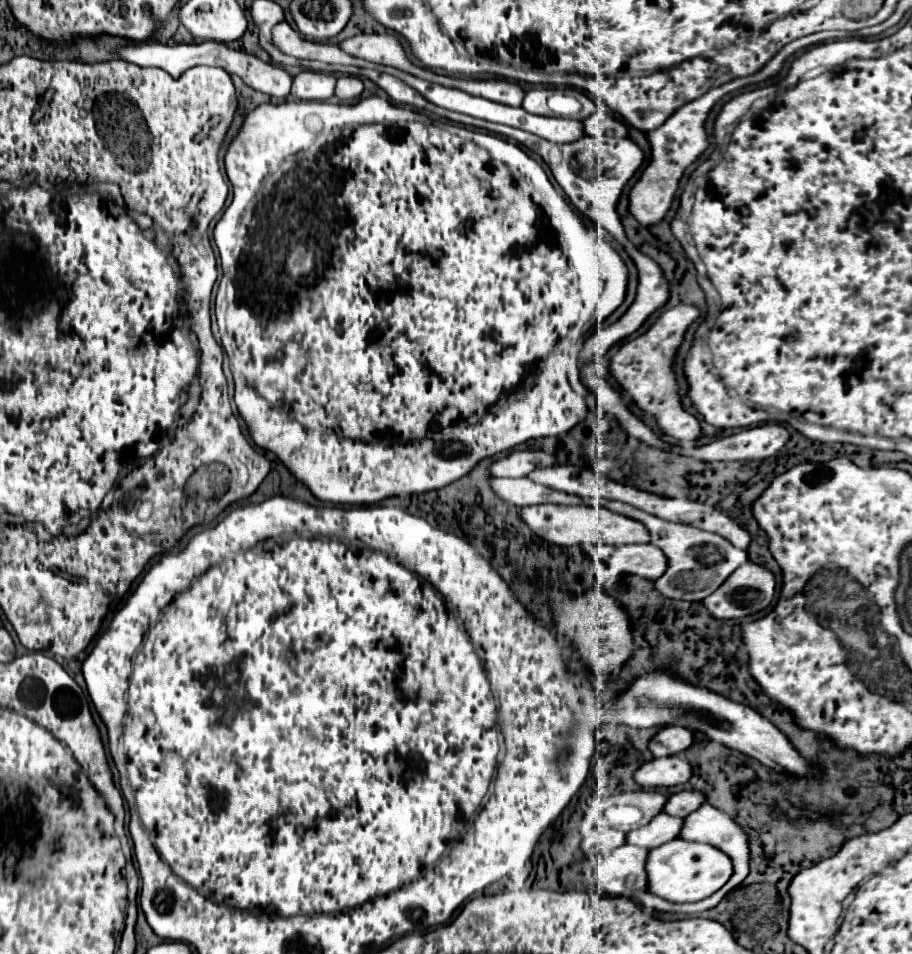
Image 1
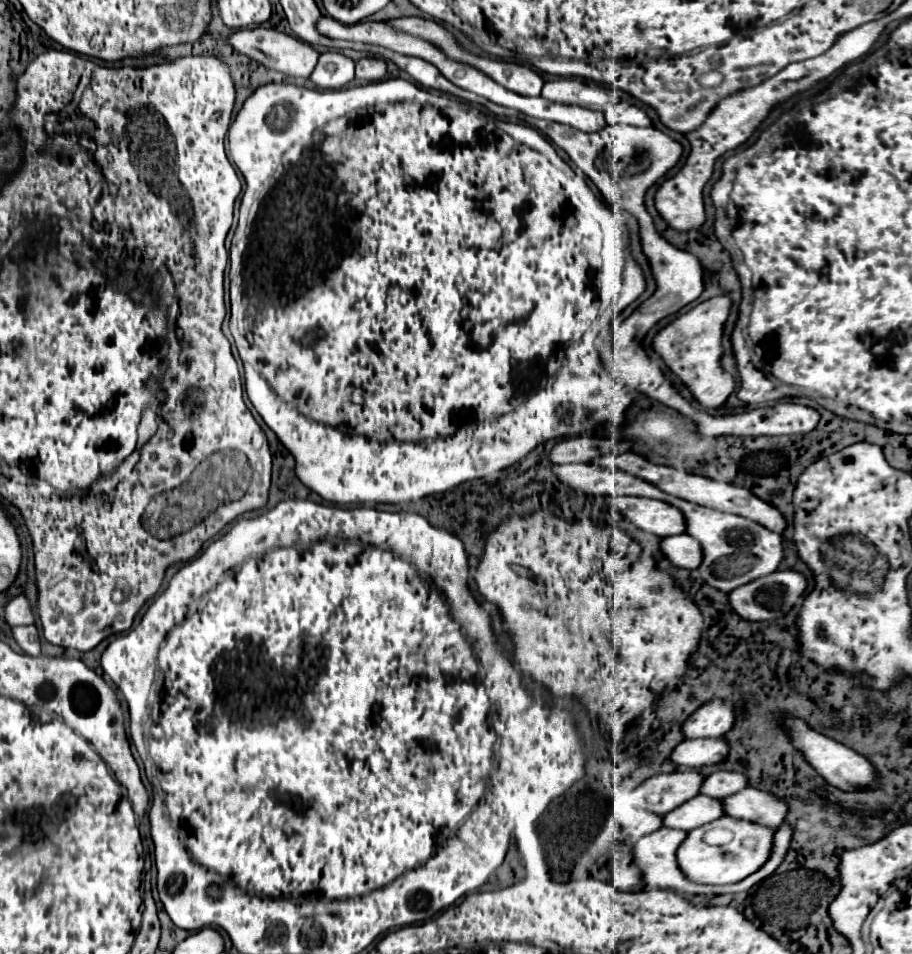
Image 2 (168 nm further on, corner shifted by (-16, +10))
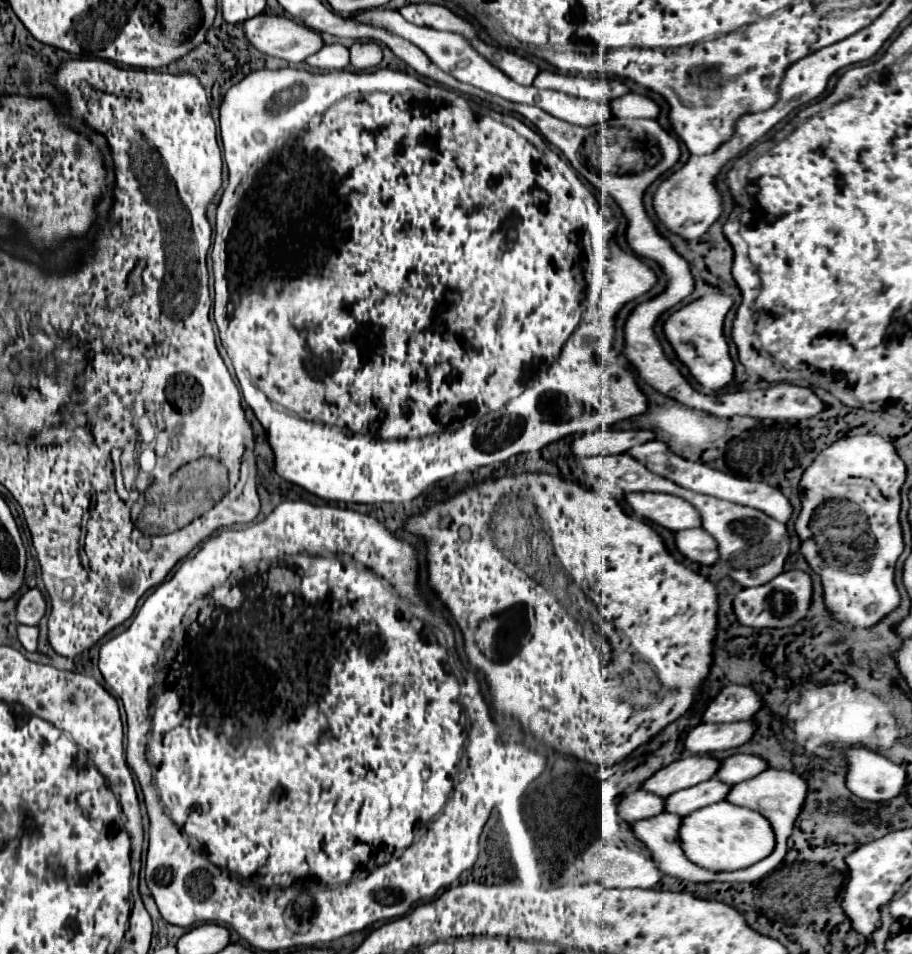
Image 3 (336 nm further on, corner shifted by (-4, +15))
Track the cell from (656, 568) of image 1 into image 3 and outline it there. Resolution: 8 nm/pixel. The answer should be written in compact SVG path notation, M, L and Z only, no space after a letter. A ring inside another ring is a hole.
M702 528L676 532L676 546L688 560L706 566L716 564L720 556L716 548L716 540L712 540L712 536L708 536L708 532L704 532Z

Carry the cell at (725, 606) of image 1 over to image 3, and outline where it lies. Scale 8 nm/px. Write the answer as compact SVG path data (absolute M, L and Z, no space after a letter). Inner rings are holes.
M788 570L776 576L772 582L744 588L734 598L734 612L744 626L750 628L786 628L806 618L812 602L812 578L800 570Z

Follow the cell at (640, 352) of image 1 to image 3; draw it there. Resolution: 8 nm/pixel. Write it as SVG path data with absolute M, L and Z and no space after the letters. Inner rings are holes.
M708 294L708 296L702 296L690 304L686 304L678 312L674 312L664 324L664 334L666 334L668 342L672 344L674 352L688 366L688 370L696 378L696 382L702 384L702 388L706 388L706 390L720 390L734 376L734 362L730 358L728 342L722 332L724 318L726 318L728 310L732 308L732 304L734 304L734 300L726 294Z

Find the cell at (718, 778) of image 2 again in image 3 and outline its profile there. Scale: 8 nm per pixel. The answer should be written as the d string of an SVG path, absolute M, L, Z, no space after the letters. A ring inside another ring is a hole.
M734 754L726 758L716 772L716 778L726 784L738 784L742 780L754 778L760 772L768 770L768 764L764 764L764 758L752 756L752 754Z

